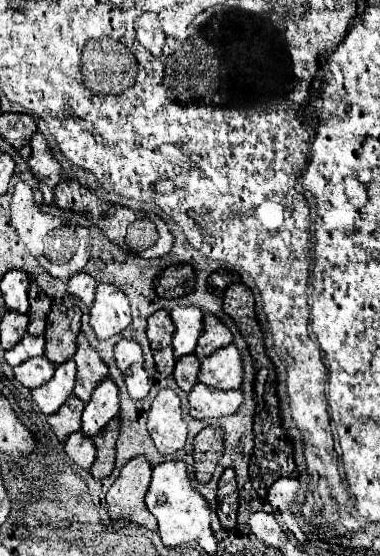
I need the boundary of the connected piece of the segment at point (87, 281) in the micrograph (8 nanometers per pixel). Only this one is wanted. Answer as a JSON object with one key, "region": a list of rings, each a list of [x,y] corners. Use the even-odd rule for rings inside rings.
{"region":[[[77,272],[75,276],[69,278],[69,292],[77,294],[89,308],[93,304],[95,288],[97,288],[97,280],[93,280],[93,276],[89,276],[85,272]]]}

